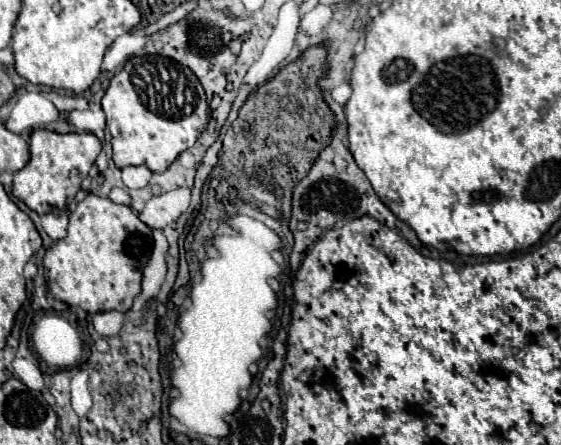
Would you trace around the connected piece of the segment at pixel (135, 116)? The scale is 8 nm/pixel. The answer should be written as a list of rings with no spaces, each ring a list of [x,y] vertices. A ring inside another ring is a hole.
[[[161,56],[129,58],[125,62],[123,70],[111,78],[109,90],[103,96],[103,112],[107,116],[107,126],[111,132],[112,160],[115,162],[115,166],[117,168],[147,166],[151,172],[165,172],[159,168],[167,168],[183,150],[191,148],[197,142],[201,128],[207,124],[207,108],[209,106],[205,100],[203,86],[189,68],[177,64],[169,58],[161,58]],[[141,96],[159,96],[159,116],[155,122],[151,122],[151,118],[149,118],[151,111],[143,108]]]

